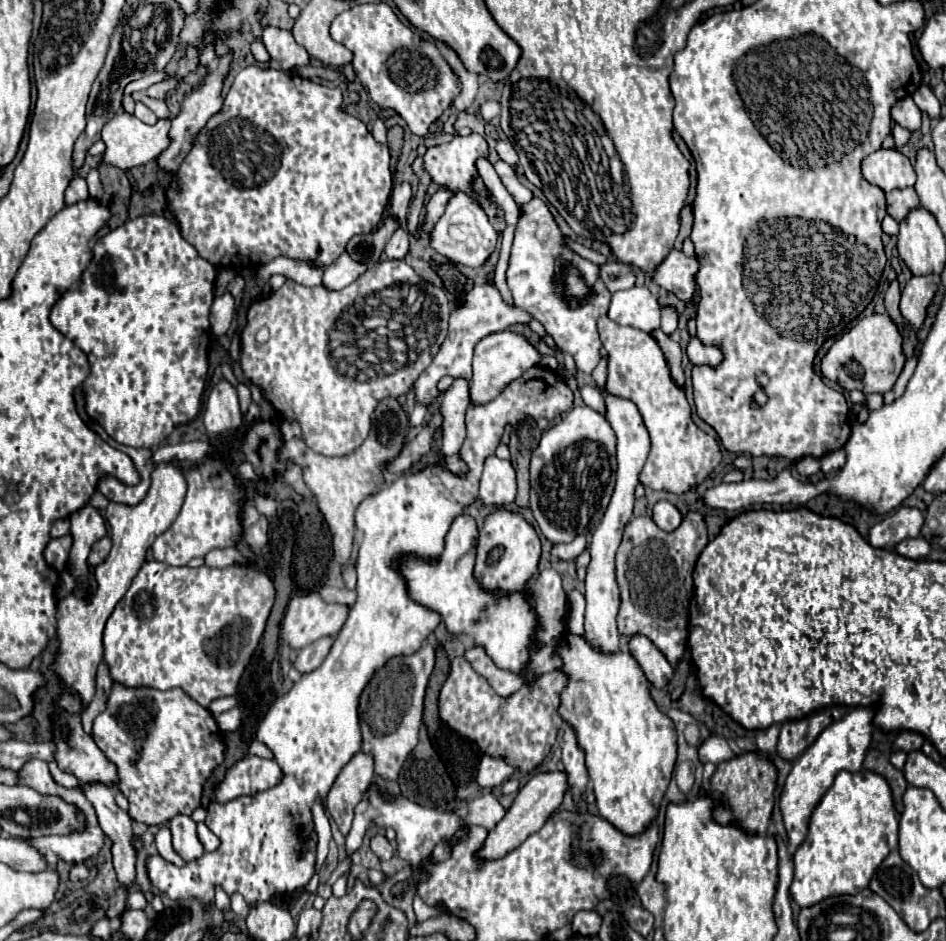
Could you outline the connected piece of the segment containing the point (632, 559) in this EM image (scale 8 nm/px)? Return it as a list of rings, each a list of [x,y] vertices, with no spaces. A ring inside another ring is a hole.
[[[691,511],[675,531],[659,529],[653,519],[631,519],[625,525],[623,541],[617,549],[617,583],[621,591],[621,607],[617,613],[619,633],[627,637],[645,635],[673,665],[685,655],[689,595],[693,593],[691,573],[707,541],[703,515]]]

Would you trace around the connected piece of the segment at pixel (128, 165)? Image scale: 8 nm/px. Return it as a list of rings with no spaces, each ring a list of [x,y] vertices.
[[[119,113],[101,131],[101,139],[105,143],[105,151],[101,155],[101,161],[109,163],[113,167],[119,167],[123,171],[129,171],[133,167],[145,165],[145,163],[153,161],[169,145],[167,133],[169,133],[169,121],[159,119],[155,125],[145,125],[135,115]]]

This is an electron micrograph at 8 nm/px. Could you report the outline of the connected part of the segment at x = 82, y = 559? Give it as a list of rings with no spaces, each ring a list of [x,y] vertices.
[[[91,505],[81,507],[69,519],[71,519],[73,547],[69,551],[67,569],[77,577],[79,583],[85,583],[87,573],[89,573],[89,567],[87,567],[89,549],[97,539],[101,539],[107,533],[107,529],[105,529],[105,521],[99,515],[99,511]]]

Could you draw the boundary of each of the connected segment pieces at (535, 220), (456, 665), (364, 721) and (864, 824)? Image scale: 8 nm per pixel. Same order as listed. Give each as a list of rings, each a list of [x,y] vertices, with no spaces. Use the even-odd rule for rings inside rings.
[[[533,199],[521,209],[519,223],[515,229],[515,241],[511,249],[509,269],[507,269],[507,285],[511,289],[513,301],[517,307],[529,311],[533,319],[541,321],[559,349],[573,355],[577,369],[583,373],[591,373],[601,361],[601,341],[597,333],[597,317],[607,313],[611,293],[605,291],[605,285],[597,279],[597,265],[587,259],[581,259],[573,251],[563,245],[563,233],[553,221],[547,205],[541,199]],[[557,261],[567,261],[569,267],[577,269],[589,289],[587,303],[571,307],[565,299],[565,289],[557,283]]]
[[[465,657],[451,661],[451,673],[441,687],[439,717],[459,735],[473,741],[483,755],[503,759],[519,773],[529,773],[543,763],[549,755],[557,731],[563,723],[559,715],[561,693],[569,685],[571,677],[565,671],[549,671],[523,685],[517,693],[501,697],[489,687],[487,679],[473,671]]]
[[[425,643],[411,655],[387,659],[387,663],[371,677],[359,697],[359,725],[363,735],[363,753],[375,761],[375,773],[385,781],[397,781],[403,763],[417,745],[421,729],[423,697],[429,675],[435,667],[435,649]]]
[[[865,769],[857,773],[841,771],[835,777],[835,783],[829,787],[829,791],[815,807],[809,821],[809,833],[793,855],[795,875],[789,887],[793,901],[799,907],[811,907],[813,903],[819,903],[821,899],[827,899],[833,895],[845,895],[845,893],[855,895],[857,891],[869,885],[875,869],[895,847],[897,847],[897,811],[893,807],[891,789],[885,783],[885,779]]]

